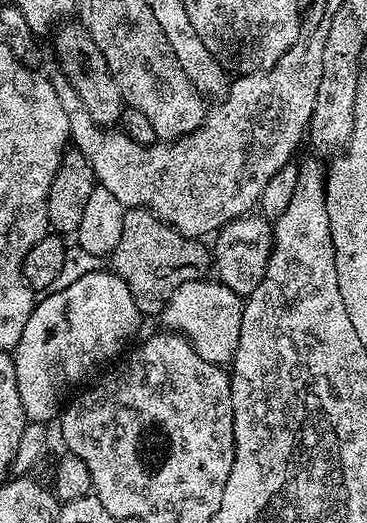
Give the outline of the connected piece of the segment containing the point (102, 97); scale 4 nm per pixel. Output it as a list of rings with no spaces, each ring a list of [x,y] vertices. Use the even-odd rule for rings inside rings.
[[[84,25],[63,26],[55,31],[57,34],[56,42],[54,41],[54,53],[57,62],[60,63],[60,71],[64,73],[66,80],[70,80],[74,92],[78,92],[86,112],[90,112],[90,118],[105,128],[115,127],[119,123],[120,114],[123,113],[126,103],[110,72],[110,64],[106,64],[106,56],[98,52],[98,44],[94,44],[90,32]]]

